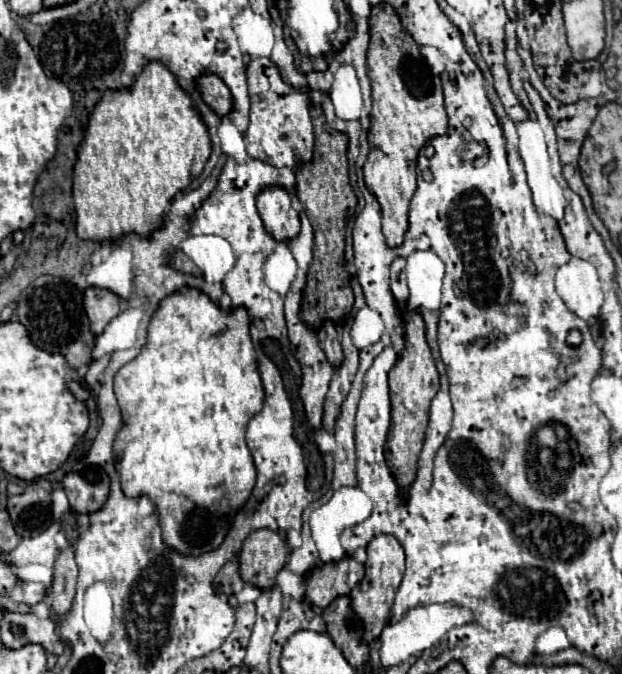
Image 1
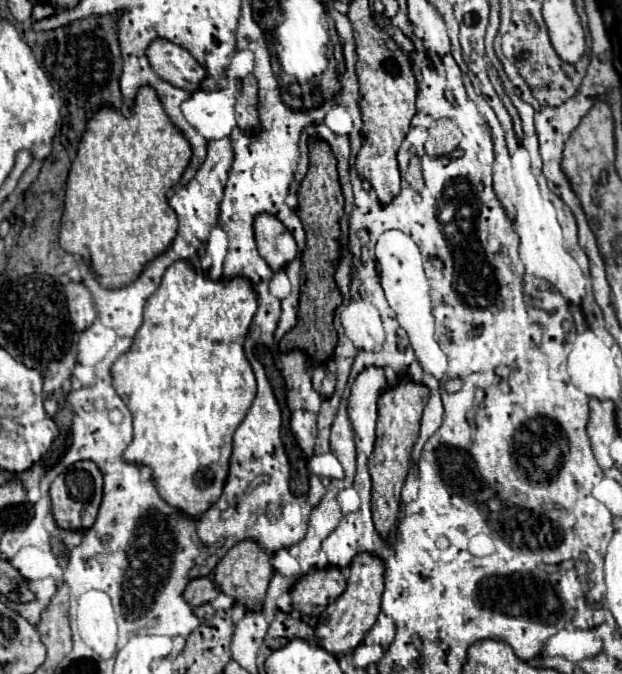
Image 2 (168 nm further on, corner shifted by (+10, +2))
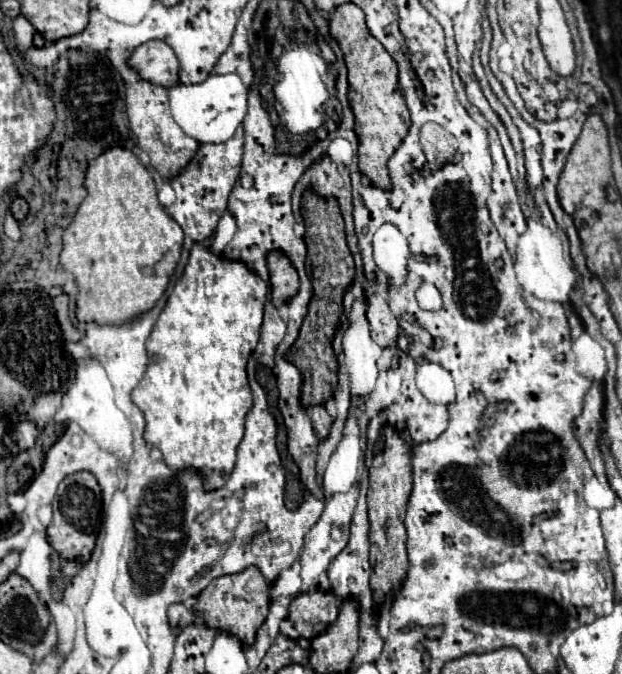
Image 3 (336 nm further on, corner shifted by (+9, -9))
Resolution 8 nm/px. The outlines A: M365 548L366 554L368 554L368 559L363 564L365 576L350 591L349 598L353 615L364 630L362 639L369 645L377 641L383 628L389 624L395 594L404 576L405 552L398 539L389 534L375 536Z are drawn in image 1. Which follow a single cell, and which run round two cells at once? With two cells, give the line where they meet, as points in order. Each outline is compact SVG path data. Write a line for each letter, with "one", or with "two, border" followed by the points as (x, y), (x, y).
A: one

